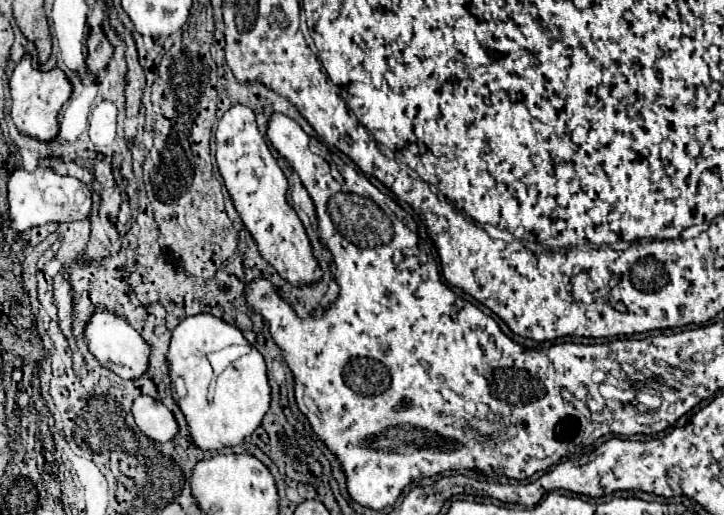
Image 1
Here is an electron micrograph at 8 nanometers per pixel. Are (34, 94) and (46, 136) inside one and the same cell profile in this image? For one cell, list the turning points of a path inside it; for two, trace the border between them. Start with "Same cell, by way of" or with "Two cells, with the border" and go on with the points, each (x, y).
Same cell, by way of (33, 115)

